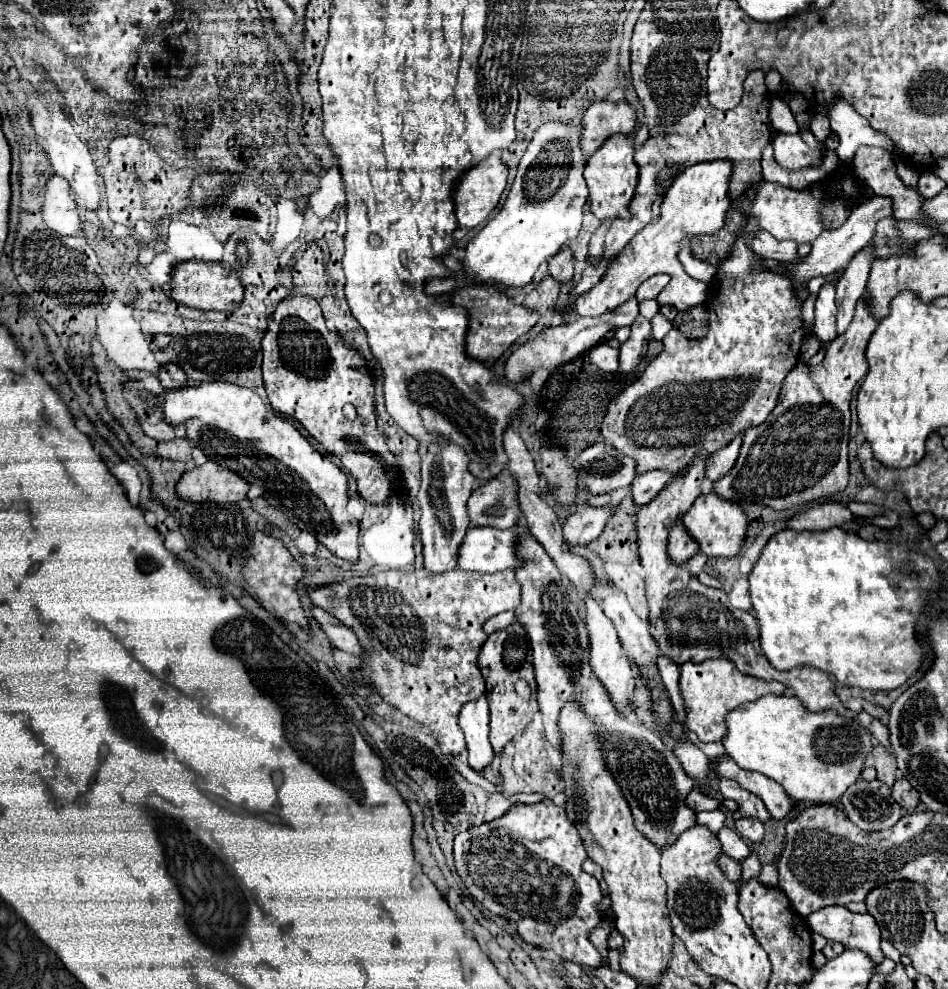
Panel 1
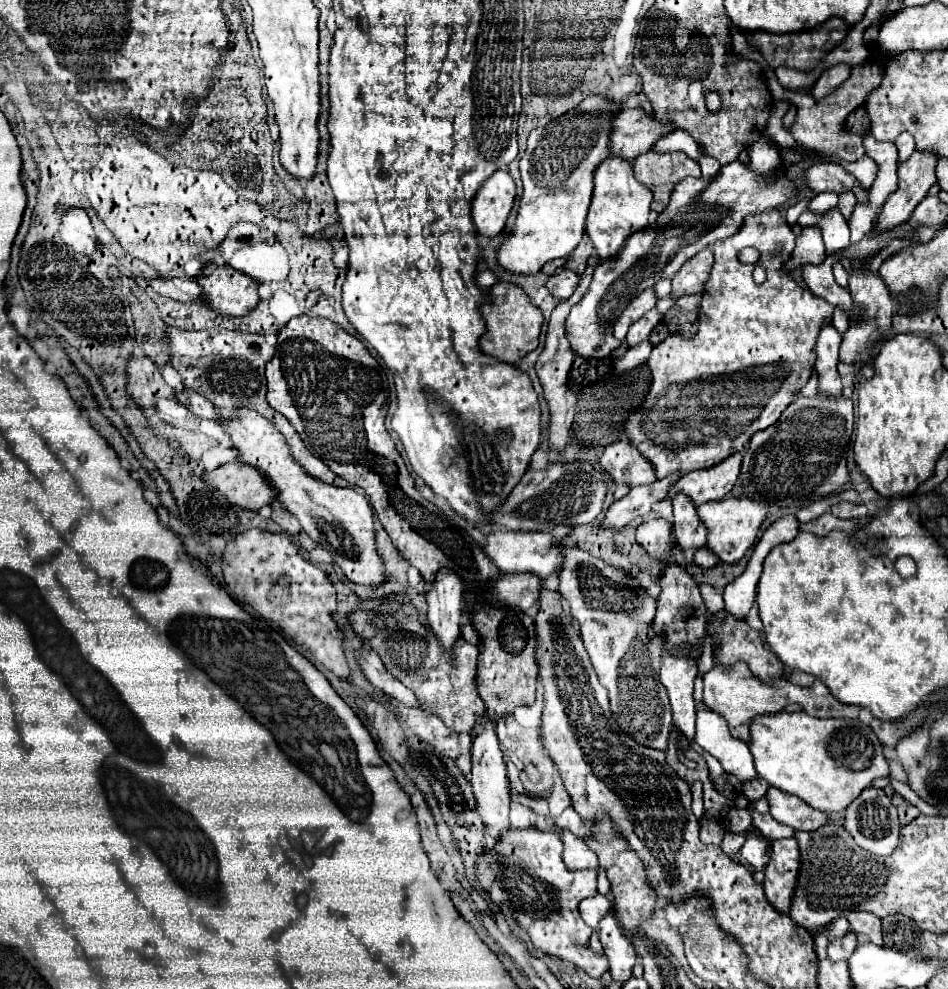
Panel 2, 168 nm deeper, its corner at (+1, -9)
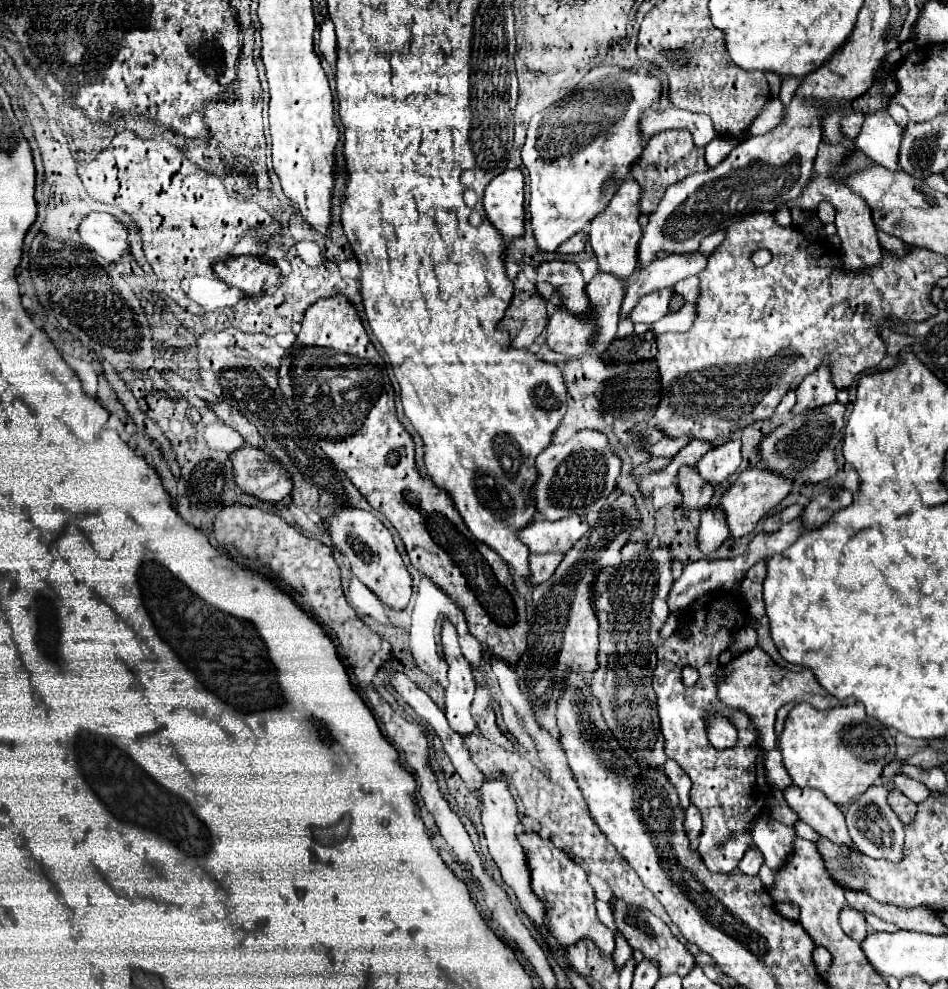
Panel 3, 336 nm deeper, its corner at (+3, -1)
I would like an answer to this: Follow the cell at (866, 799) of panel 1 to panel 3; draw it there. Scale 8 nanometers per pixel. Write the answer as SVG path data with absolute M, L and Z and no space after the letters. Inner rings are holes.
M869 786L869 790L849 806L845 820L849 836L857 846L857 850L861 850L871 858L899 862L903 858L903 824L887 804L887 794L889 790L885 786Z

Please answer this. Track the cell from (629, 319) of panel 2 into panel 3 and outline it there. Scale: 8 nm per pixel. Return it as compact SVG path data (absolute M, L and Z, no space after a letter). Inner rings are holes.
M693 252L689 256L685 254L669 254L667 258L661 258L661 260L653 260L647 268L641 268L637 270L631 278L629 278L629 286L625 290L625 300L623 300L623 306L621 306L621 318L627 318L629 312L637 306L637 302L645 296L645 294L651 294L653 290L661 290L661 288L669 288L669 286L675 286L679 280L683 278L689 278L693 274L699 274L707 264L707 256L699 254L699 252Z

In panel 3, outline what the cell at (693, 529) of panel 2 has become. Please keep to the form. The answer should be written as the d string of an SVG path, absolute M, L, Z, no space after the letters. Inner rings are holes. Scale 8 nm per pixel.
M687 466L679 468L677 484L679 484L679 492L683 496L681 508L685 512L689 512L689 510L701 512L709 506L709 500L713 496L713 486L709 482L705 482L695 468L687 468Z

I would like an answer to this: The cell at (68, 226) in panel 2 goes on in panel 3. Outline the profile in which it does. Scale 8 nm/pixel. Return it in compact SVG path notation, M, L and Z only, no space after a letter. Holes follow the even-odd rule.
M105 212L87 214L81 220L77 234L91 250L109 262L117 262L129 248L125 226Z

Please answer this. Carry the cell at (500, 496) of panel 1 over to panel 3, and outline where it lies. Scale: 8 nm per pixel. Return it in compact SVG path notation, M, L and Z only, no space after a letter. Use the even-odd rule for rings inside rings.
M581 430L565 444L549 446L537 456L537 482L531 496L537 512L545 520L561 520L573 514L589 514L601 510L607 496L615 490L621 460L611 454L607 438L597 430Z

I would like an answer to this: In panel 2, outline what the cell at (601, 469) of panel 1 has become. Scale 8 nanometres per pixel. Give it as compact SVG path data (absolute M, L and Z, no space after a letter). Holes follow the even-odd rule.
M619 440L605 448L599 464L613 476L617 484L641 486L657 480L651 462L631 444L631 440Z

